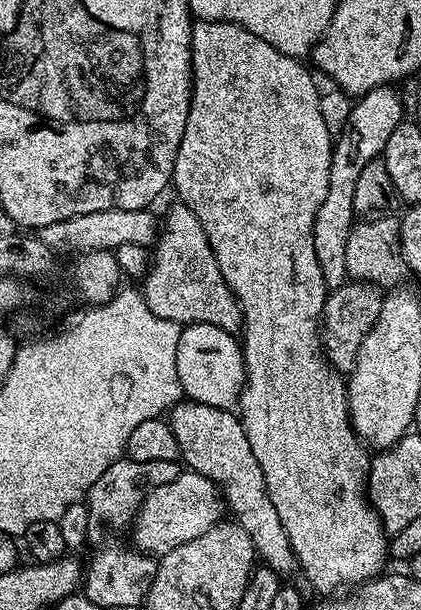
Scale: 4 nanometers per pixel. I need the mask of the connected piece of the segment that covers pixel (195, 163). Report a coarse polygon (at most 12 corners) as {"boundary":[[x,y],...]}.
{"boundary":[[193,22],[172,183],[244,314],[238,414],[318,590],[377,578],[299,58]]}

